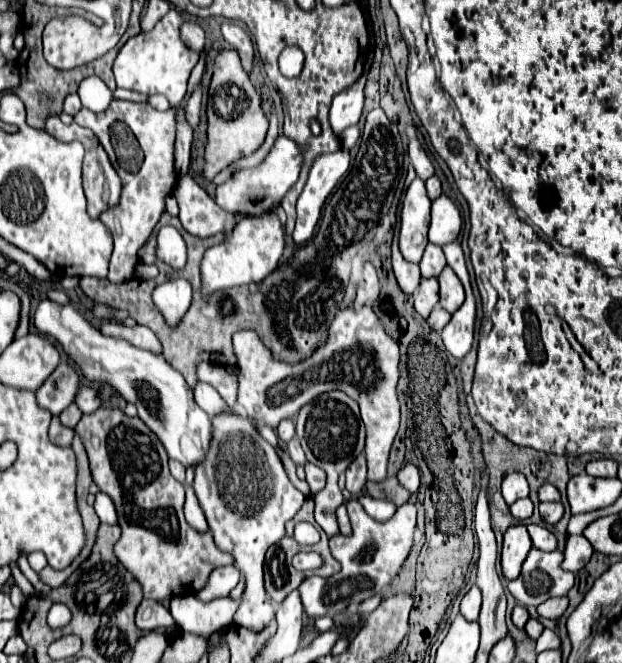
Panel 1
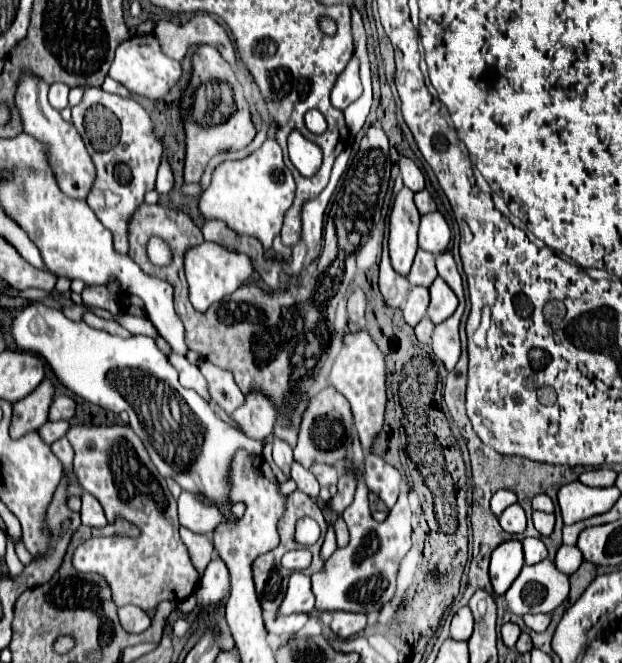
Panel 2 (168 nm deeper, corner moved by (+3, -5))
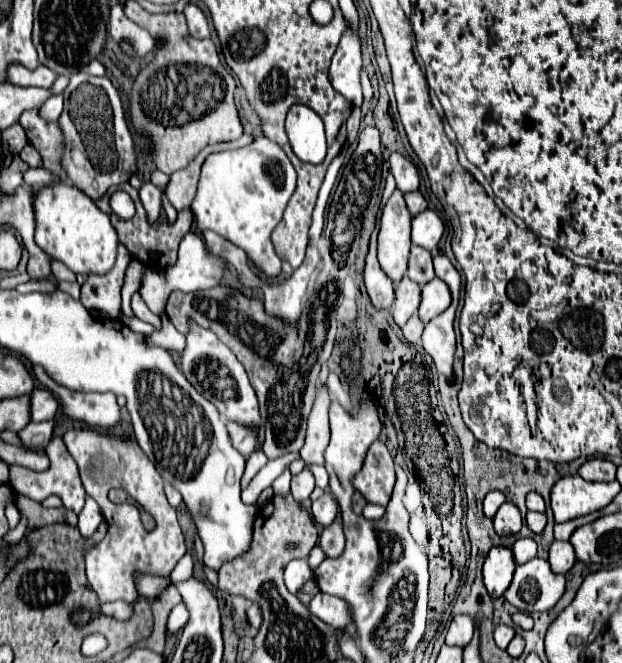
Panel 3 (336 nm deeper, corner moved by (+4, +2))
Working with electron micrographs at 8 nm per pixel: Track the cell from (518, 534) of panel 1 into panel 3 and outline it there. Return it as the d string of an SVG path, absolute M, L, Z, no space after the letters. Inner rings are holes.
M495 547L489 551L483 565L483 579L493 599L501 597L511 583L515 571L515 559L509 547Z

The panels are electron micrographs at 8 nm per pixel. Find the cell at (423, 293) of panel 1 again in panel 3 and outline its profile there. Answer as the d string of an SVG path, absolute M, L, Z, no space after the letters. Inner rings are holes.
M403 277L395 287L395 303L393 303L393 317L399 327L403 327L409 321L409 317L419 309L419 301L421 287L409 277Z

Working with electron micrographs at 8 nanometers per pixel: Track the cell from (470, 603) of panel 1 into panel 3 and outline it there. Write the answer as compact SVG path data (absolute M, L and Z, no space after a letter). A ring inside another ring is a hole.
M455 615L451 625L449 625L449 631L447 631L447 645L459 645L459 647L465 647L471 637L473 637L473 619L469 615Z

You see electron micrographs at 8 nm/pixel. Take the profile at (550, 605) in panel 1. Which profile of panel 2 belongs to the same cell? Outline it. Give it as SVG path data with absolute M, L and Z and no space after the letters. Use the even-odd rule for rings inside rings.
M526 614L524 624L534 632L544 632L550 624L550 614Z

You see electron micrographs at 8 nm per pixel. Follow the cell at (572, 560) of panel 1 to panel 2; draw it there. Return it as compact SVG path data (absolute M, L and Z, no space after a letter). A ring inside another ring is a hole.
M560 546L558 552L556 552L556 562L554 564L560 572L570 576L582 564L582 552L578 550L578 546Z

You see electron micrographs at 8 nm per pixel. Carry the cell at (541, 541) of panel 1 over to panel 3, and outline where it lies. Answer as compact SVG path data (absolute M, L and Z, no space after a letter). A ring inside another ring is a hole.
M531 537L517 539L511 551L513 551L513 557L515 557L515 563L517 563L517 565L527 563L529 559L533 559L533 557L537 555L537 541L531 539Z

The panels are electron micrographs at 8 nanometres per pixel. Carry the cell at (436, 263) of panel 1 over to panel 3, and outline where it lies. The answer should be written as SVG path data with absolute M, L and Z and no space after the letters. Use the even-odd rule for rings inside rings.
M419 245L411 247L407 275L409 275L409 279L413 279L419 285L425 285L435 277L433 265L431 265L431 253L427 249L423 249Z

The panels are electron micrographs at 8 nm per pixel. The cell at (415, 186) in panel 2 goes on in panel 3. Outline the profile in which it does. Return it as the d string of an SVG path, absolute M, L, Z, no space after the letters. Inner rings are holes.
M391 153L389 163L391 163L391 173L397 181L397 189L401 189L403 193L419 189L419 173L407 157L403 157L401 153Z

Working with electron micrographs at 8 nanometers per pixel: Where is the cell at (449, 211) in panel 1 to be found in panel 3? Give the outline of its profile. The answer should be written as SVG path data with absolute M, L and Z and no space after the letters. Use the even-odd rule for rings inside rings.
M427 209L427 211L413 217L411 241L419 247L433 251L437 247L439 239L443 237L443 231L445 231L445 225L443 225L439 213L433 209Z

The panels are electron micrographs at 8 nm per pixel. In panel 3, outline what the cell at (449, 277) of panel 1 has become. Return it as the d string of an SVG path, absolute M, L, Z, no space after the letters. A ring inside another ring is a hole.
M435 277L427 285L423 285L419 317L425 323L429 323L439 313L443 313L449 305L451 305L451 291L449 291L449 287L447 287L447 283L443 279Z

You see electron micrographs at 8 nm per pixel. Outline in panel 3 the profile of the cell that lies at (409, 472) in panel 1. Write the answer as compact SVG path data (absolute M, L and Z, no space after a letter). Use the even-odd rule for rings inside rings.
M375 441L369 447L363 469L353 479L353 485L365 495L369 503L377 503L383 507L389 503L395 485L395 463L385 443Z

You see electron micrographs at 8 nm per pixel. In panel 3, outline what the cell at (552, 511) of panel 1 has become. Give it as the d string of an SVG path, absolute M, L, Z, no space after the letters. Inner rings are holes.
M533 511L527 513L527 525L529 525L529 529L533 533L543 533L545 523L547 523L547 515L545 513L533 513Z

